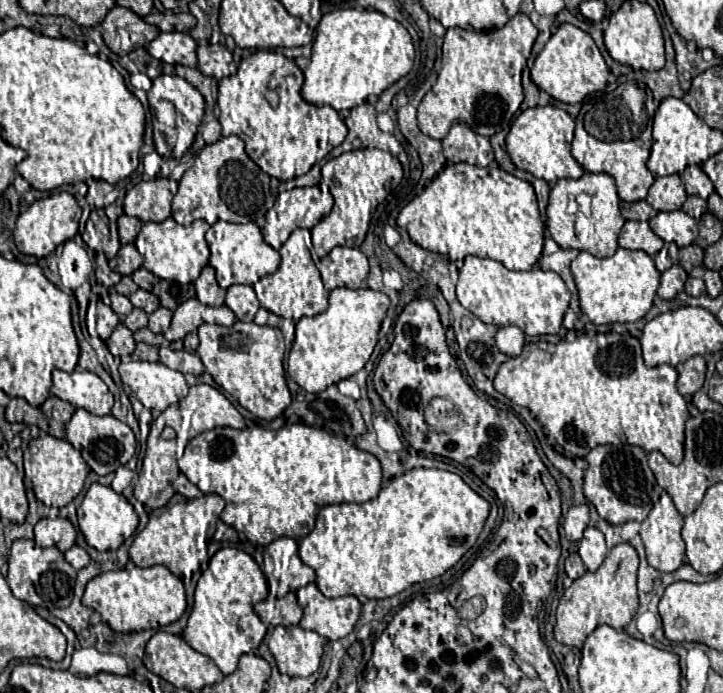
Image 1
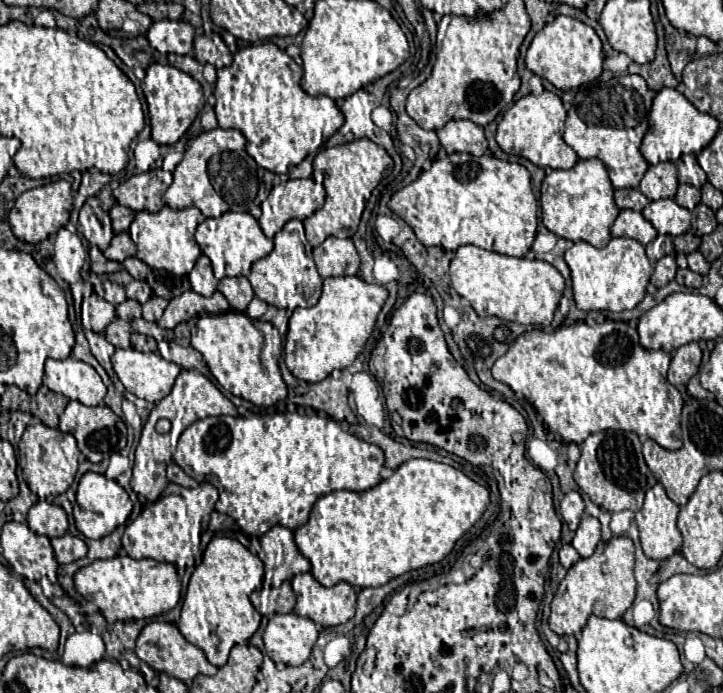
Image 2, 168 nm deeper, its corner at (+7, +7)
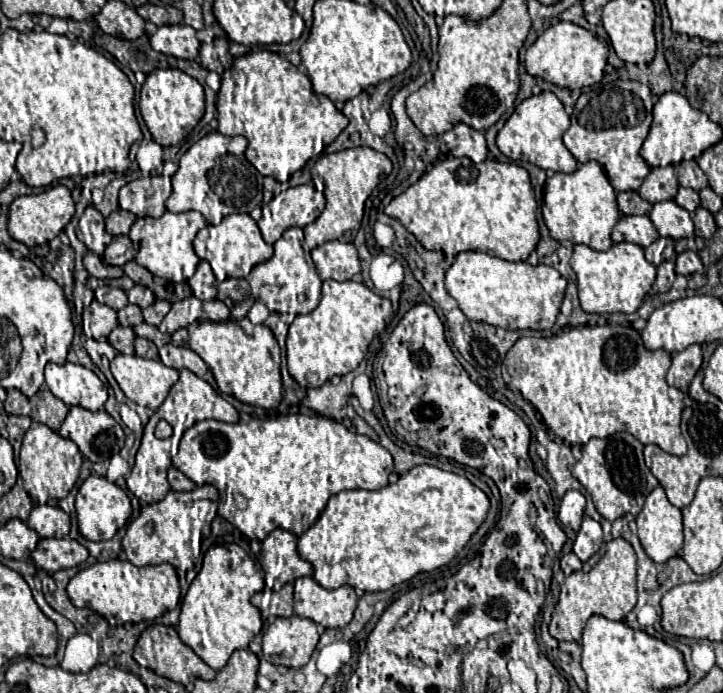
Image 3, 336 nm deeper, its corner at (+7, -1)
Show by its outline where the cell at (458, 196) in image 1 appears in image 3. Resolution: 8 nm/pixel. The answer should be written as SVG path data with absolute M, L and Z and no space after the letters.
M446 157L434 163L414 185L394 197L386 207L386 215L398 219L426 249L442 251L444 255L458 255L462 251L480 251L506 261L526 261L538 243L537 202L530 185L528 171L514 163L500 163L486 159L482 163L468 161L468 157Z

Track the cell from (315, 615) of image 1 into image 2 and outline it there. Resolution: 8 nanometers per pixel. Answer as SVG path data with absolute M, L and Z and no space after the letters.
M302 573L292 579L292 589L296 593L294 613L322 627L336 627L354 617L356 593L348 583L338 583L328 589L310 573Z

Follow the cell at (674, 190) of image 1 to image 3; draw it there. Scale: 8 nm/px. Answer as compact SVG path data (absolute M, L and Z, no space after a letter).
M654 167L648 177L644 179L642 187L638 189L640 197L650 201L650 203L658 203L658 201L666 201L666 199L674 199L678 193L678 179L674 173L674 167Z

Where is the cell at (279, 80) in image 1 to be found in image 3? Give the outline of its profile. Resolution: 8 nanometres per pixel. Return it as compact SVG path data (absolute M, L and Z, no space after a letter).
M265 48L252 51L244 57L238 57L228 71L222 75L222 87L218 91L218 131L222 135L244 135L248 139L246 157L262 173L270 175L276 181L288 181L290 175L302 169L310 159L319 156L348 125L348 119L334 107L334 103L314 93L312 83L304 71L294 67L282 55L272 53Z

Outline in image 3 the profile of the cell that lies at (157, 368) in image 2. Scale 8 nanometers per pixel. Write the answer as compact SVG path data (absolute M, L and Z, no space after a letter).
M118 353L112 361L110 361L110 369L114 379L118 381L120 389L124 391L124 395L128 399L132 399L138 405L144 405L148 409L158 409L162 405L162 401L166 399L170 387L178 381L178 371L166 367L162 361L152 361L152 359L144 359L138 355L122 355Z

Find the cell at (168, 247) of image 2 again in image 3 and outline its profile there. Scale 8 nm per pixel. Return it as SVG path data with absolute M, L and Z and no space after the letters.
M166 211L158 219L152 219L152 217L136 219L128 233L136 249L136 263L146 267L156 277L162 277L174 283L188 281L194 275L196 265L200 263L198 255L194 253L192 241L202 227L206 227L206 221L198 211L186 211L186 213Z

